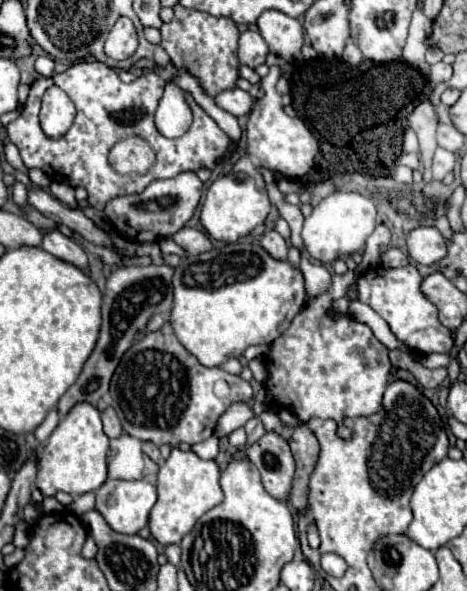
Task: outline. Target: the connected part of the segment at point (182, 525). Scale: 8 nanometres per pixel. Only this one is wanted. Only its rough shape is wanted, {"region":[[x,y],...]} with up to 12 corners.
{"region":[[172,448],[148,522],[180,544],[224,494],[214,460]]}

